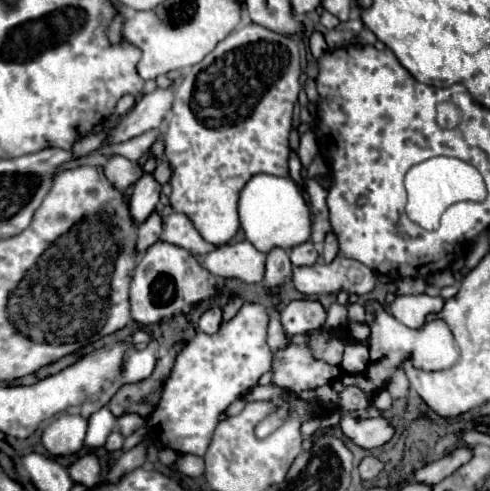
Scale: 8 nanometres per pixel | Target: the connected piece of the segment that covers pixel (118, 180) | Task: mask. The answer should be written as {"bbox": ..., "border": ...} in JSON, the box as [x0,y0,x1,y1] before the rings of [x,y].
{"bbox":[103,156,141,190],"border":[[[113,156],[103,168],[105,168],[105,176],[121,190],[133,184],[141,176],[141,168],[135,162],[125,160],[123,156]]]}

